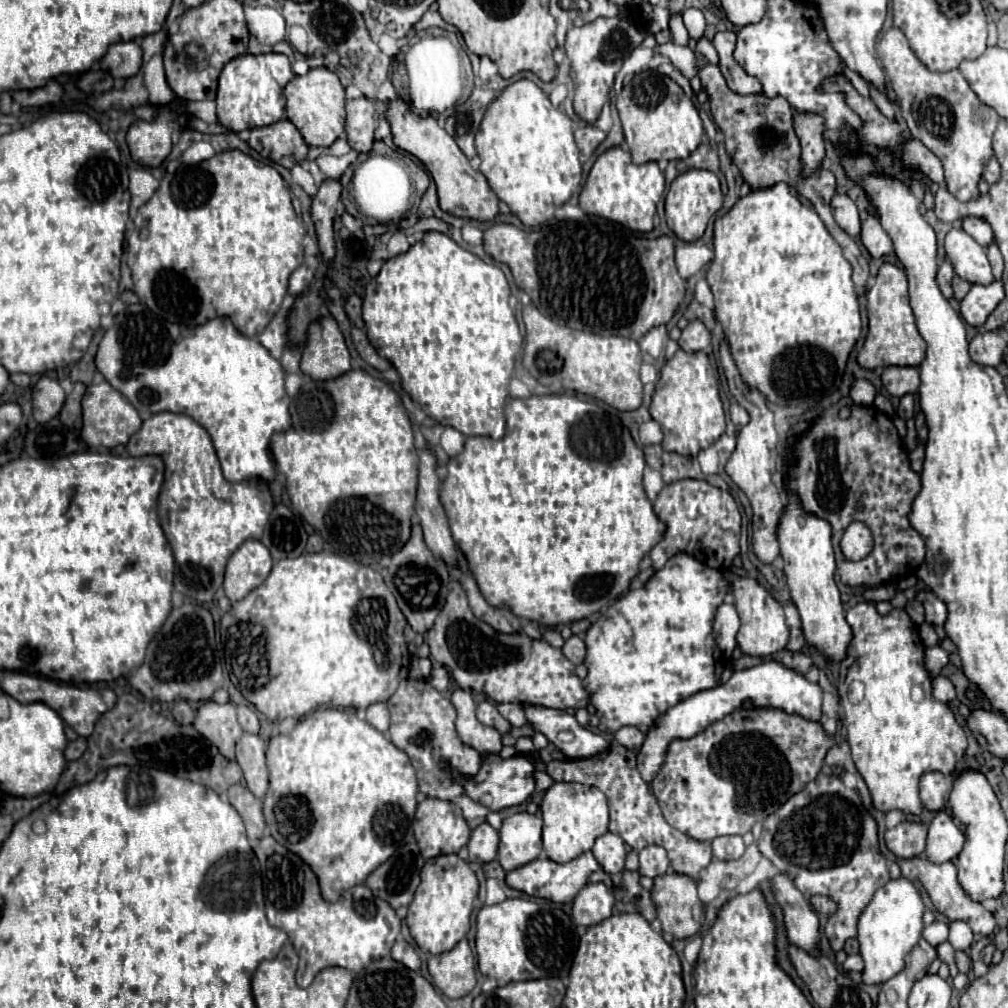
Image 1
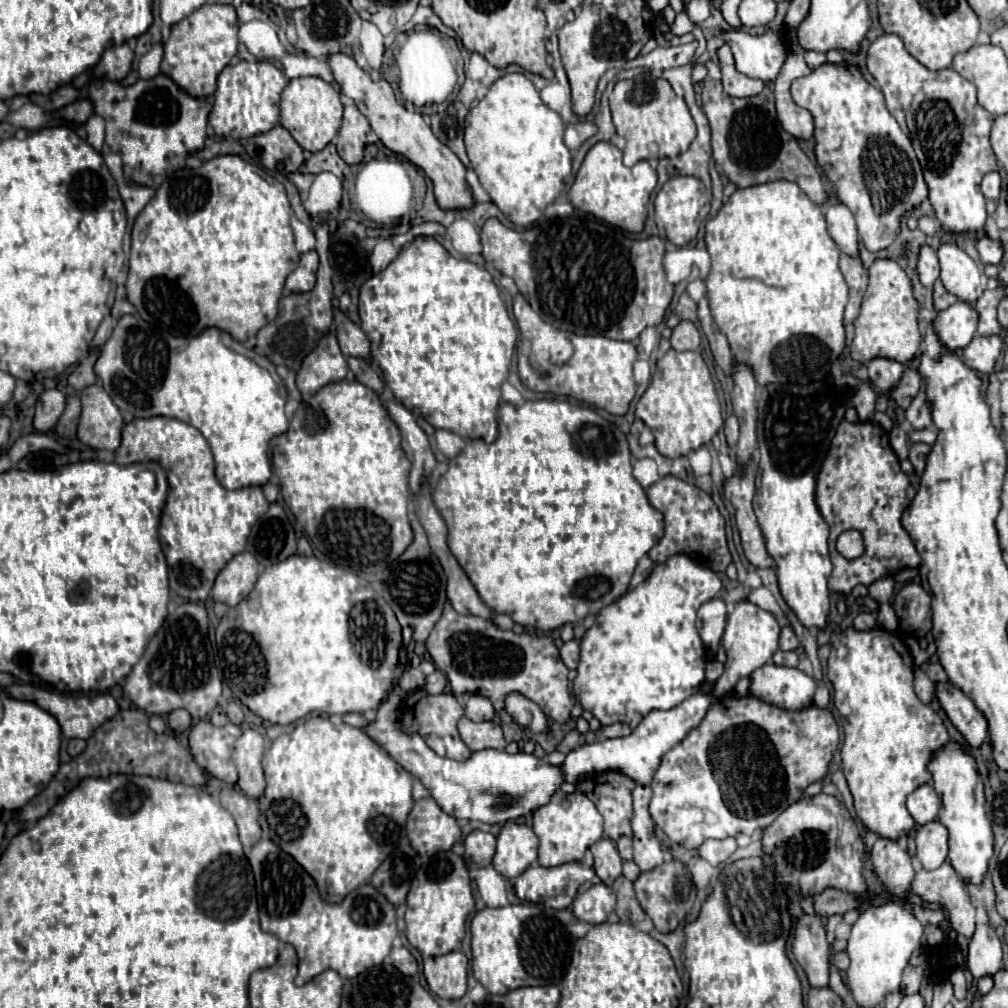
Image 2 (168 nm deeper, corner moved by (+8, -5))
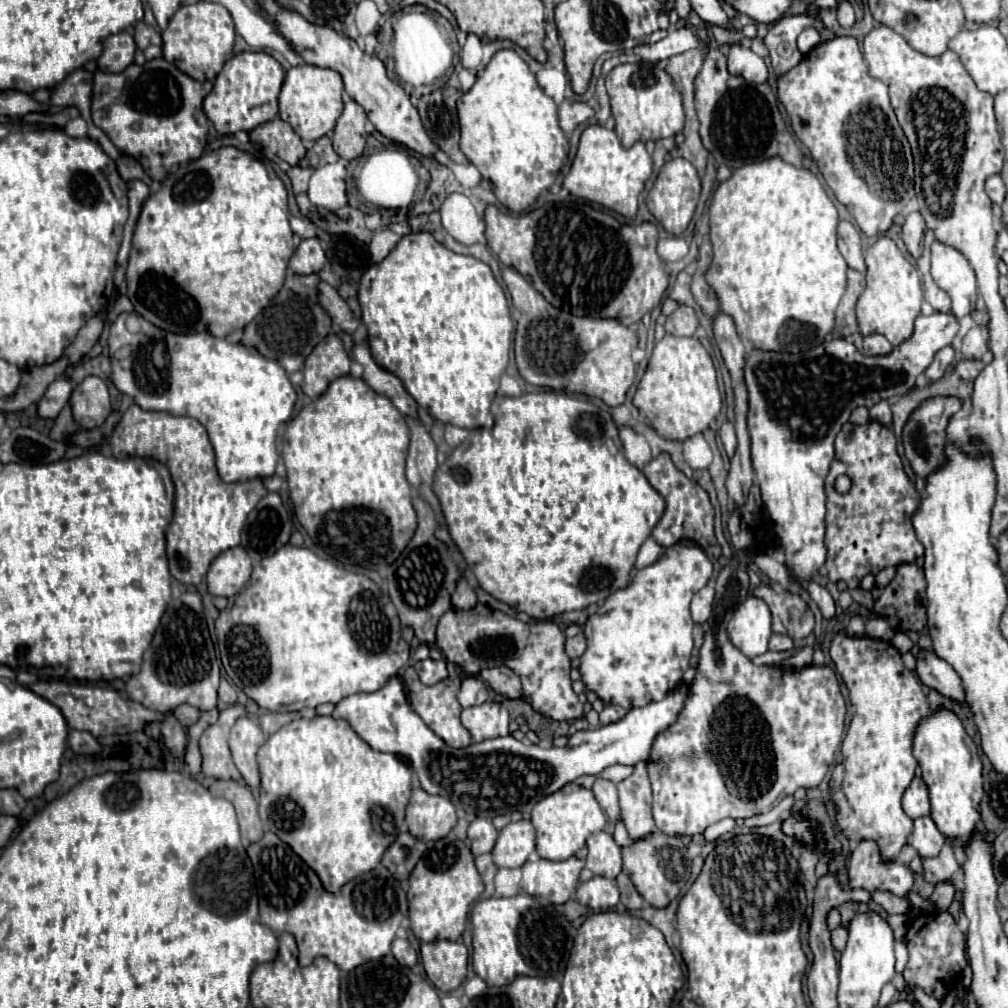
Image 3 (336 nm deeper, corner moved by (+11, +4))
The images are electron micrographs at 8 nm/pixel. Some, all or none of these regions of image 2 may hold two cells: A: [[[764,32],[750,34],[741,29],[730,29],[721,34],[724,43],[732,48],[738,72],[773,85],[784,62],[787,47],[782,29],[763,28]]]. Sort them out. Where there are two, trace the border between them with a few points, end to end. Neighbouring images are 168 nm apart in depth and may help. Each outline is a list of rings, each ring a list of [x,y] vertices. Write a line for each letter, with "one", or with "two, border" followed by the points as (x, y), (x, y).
A: one

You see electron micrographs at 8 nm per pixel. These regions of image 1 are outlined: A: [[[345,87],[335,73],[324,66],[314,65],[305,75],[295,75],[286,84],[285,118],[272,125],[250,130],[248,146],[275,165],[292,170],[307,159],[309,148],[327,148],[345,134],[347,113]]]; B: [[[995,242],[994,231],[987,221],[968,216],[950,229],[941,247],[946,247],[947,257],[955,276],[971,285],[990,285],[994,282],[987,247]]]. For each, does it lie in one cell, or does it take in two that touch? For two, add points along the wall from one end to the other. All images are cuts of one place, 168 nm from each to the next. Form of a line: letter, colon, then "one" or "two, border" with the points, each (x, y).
A: two, border (285, 118), (295, 126), (309, 147)
B: two, border (959, 226), (973, 238), (986, 249)

